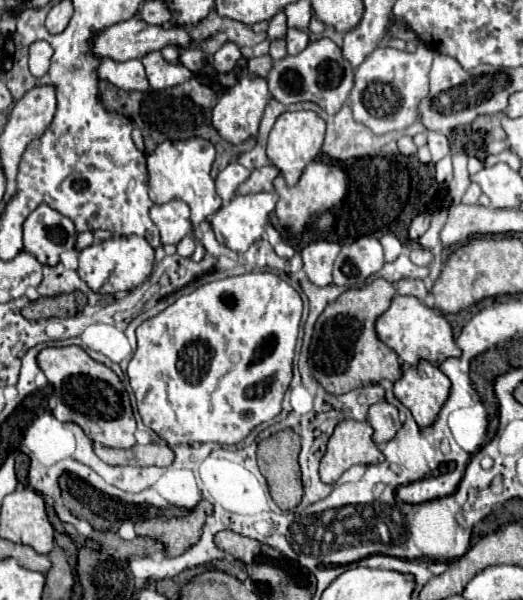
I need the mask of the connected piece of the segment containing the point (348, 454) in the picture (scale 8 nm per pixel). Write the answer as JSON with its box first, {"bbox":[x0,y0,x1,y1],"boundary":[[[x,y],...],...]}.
{"bbox":[320,421,384,483],"boundary":[[[340,421],[328,439],[320,461],[320,479],[336,483],[352,465],[372,465],[384,461],[382,451],[372,441],[372,427],[366,421]]]}

